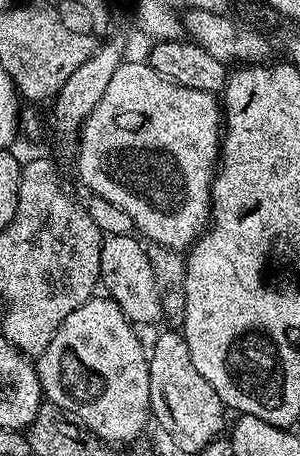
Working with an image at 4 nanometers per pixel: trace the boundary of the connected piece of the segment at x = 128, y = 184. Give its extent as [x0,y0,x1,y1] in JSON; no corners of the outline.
[76,60,222,250]

